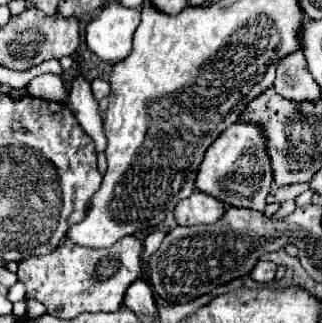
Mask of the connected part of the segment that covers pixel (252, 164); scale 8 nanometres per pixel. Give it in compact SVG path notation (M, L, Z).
M239 117L239 121L233 123L233 127L227 127L217 141L213 141L209 151L205 151L195 187L207 195L215 195L227 205L263 211L271 183L273 169L269 163L269 151L265 147L265 131L259 123Z

